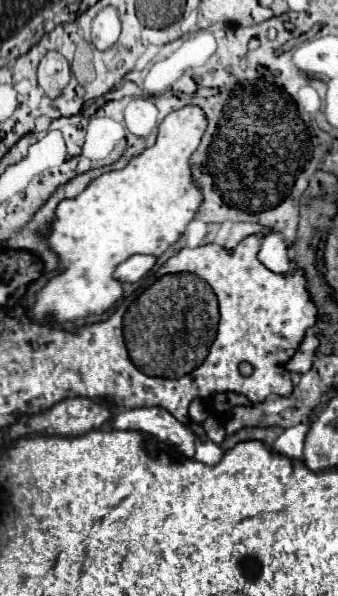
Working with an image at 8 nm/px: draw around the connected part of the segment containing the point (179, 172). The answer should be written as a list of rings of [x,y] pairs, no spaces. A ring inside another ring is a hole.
[[[185,106],[181,110],[171,112],[159,126],[155,146],[135,156],[123,170],[101,174],[77,198],[63,200],[57,206],[57,222],[53,222],[47,242],[51,250],[59,254],[61,262],[71,264],[63,274],[49,280],[47,286],[37,294],[37,302],[31,310],[33,320],[45,322],[49,318],[55,324],[63,324],[69,320],[79,320],[91,314],[105,312],[123,296],[123,284],[113,280],[111,276],[121,262],[125,262],[133,254],[161,256],[171,244],[175,244],[181,238],[187,224],[195,218],[195,212],[203,200],[199,188],[193,184],[191,178],[189,156],[197,150],[201,136],[205,132],[205,124],[207,120],[199,106]]]

